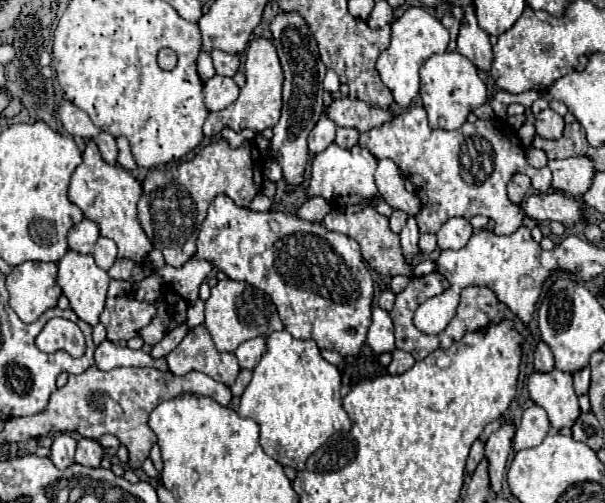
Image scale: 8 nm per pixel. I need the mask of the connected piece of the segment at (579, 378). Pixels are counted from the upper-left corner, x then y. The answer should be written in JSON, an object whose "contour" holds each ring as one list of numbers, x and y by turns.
{"contour":[[583,367,583,369,573,373,573,385,575,385,577,395,587,393,587,389,589,389,589,367]]}

